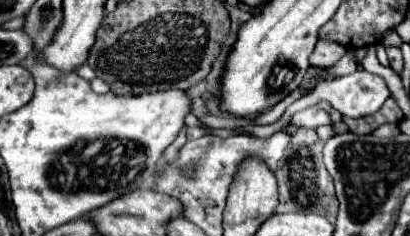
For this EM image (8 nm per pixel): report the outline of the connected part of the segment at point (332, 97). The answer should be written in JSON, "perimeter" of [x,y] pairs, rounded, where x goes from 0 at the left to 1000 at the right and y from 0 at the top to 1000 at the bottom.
{"perimeter":[[[885,288],[866,297],[861,314],[846,314],[846,322],[827,322],[827,331],[812,331],[812,339],[793,339],[783,356],[773,356],[749,407],[729,415],[720,441],[710,441],[688,487],[688,496],[671,521],[656,530],[610,530],[573,551],[576,564],[607,559],[634,585],[656,585],[666,559],[688,547],[707,513],[720,475],[739,466],[739,458],[754,458],[754,449],[768,449],[778,432],[798,432],[807,441],[807,458],[817,458],[822,475],[832,475],[837,492],[846,500],[880,500],[880,492],[900,492],[900,483],[915,483],[934,432],[949,415],[949,373],[939,356],[939,339],[929,322],[915,322]]]}

